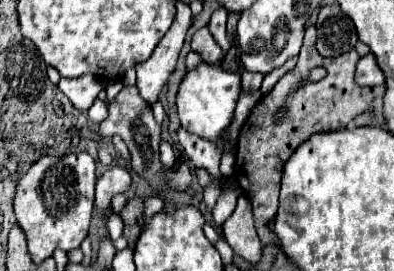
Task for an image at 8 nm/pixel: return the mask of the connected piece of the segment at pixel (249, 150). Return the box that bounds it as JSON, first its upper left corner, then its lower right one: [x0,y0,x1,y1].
[235,26,373,244]

